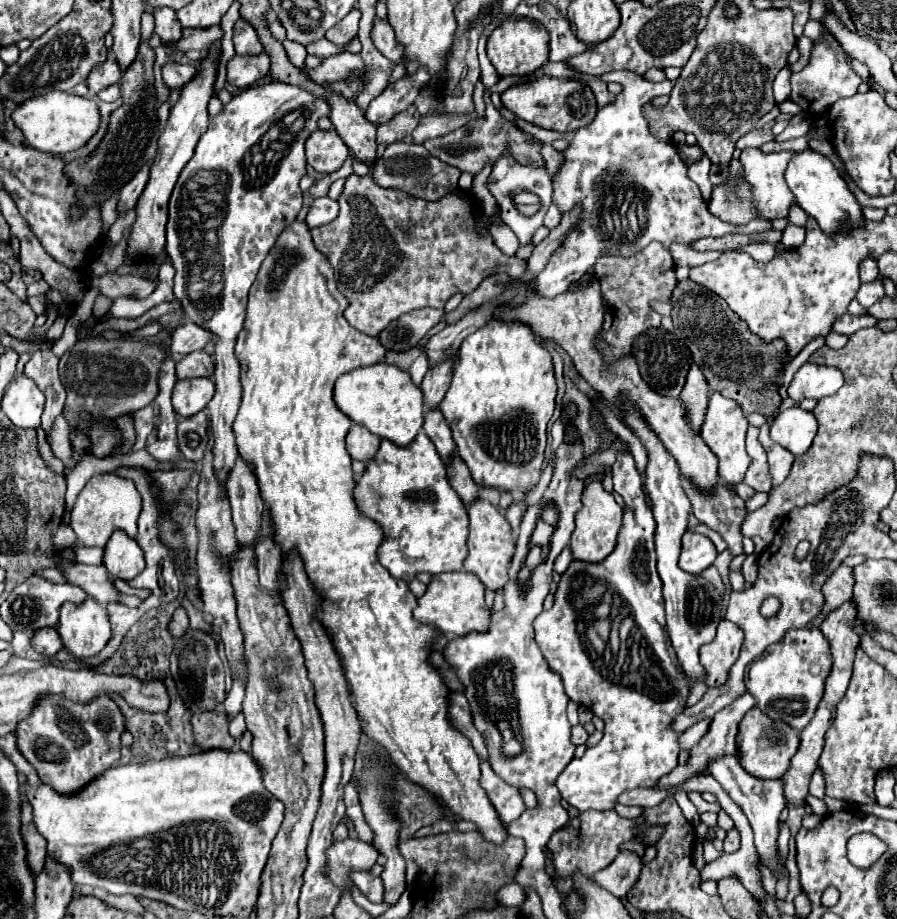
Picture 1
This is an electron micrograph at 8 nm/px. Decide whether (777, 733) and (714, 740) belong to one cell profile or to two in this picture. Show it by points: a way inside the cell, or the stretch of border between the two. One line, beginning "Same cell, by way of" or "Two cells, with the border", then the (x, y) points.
Two cells, with the border (737, 755), (738, 749), (736, 738), (740, 722), (742, 721), (742, 718), (744, 718), (744, 716), (752, 708), (754, 708), (755, 705), (757, 705)

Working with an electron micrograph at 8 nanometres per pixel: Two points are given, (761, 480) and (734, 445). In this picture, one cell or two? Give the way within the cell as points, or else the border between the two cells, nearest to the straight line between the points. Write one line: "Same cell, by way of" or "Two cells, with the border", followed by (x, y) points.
Two cells, with the border (743, 482), (751, 464), (751, 458), (747, 453), (745, 445), (749, 425)

